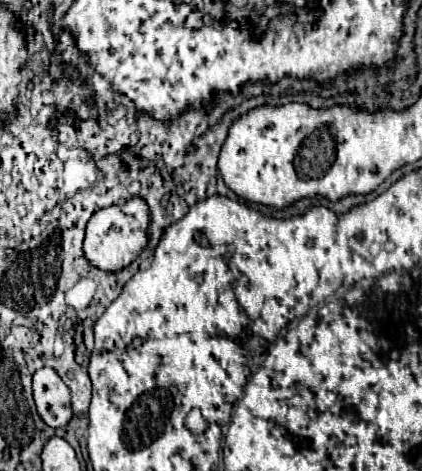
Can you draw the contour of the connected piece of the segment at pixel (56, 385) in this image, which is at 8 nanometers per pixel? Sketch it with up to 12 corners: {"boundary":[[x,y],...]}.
{"boundary":[[53,369],[33,375],[33,399],[45,425],[65,427],[69,389]]}

